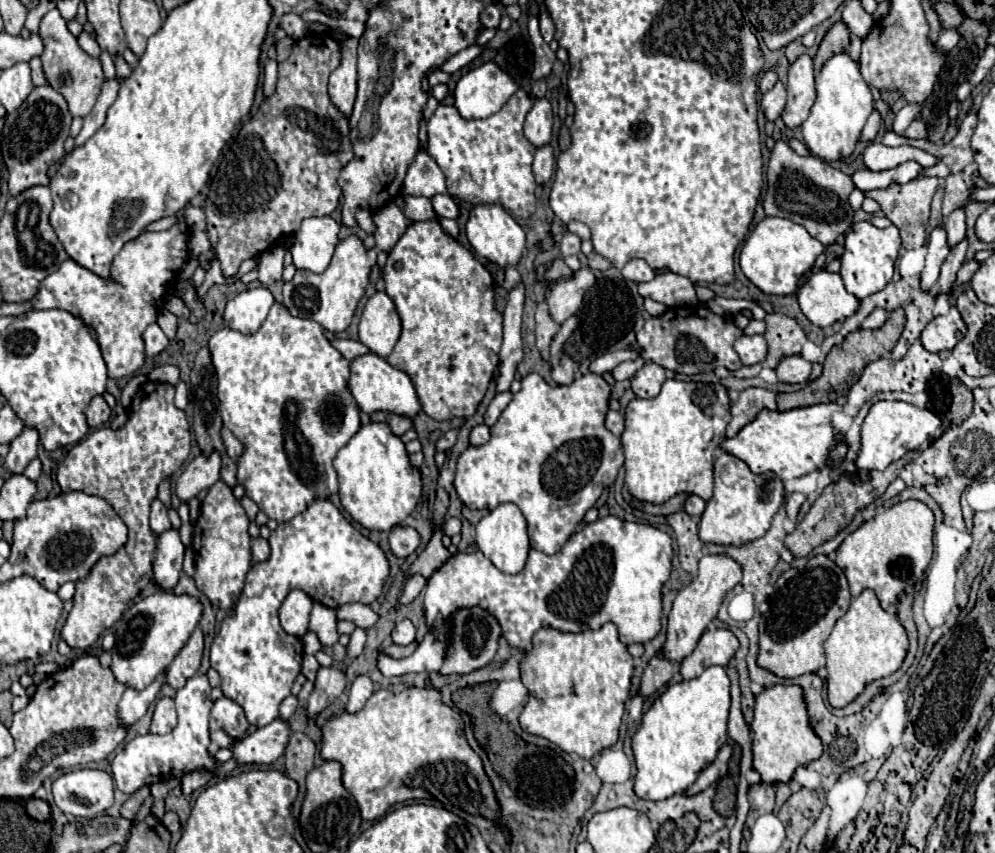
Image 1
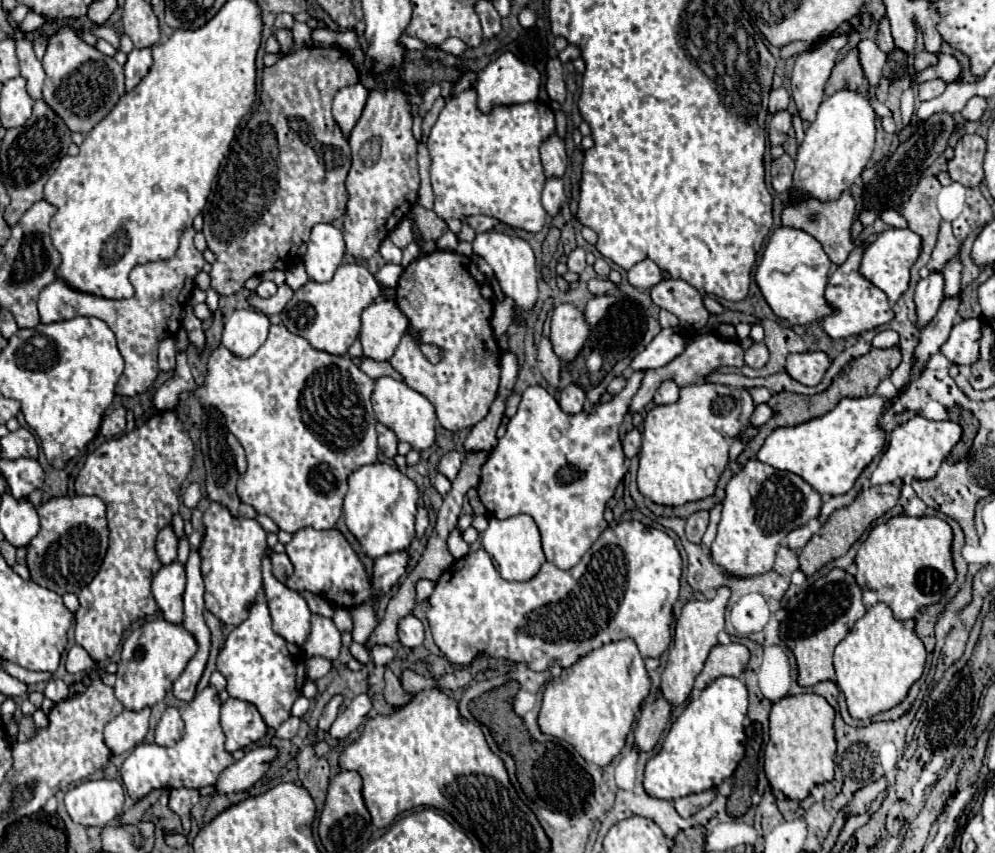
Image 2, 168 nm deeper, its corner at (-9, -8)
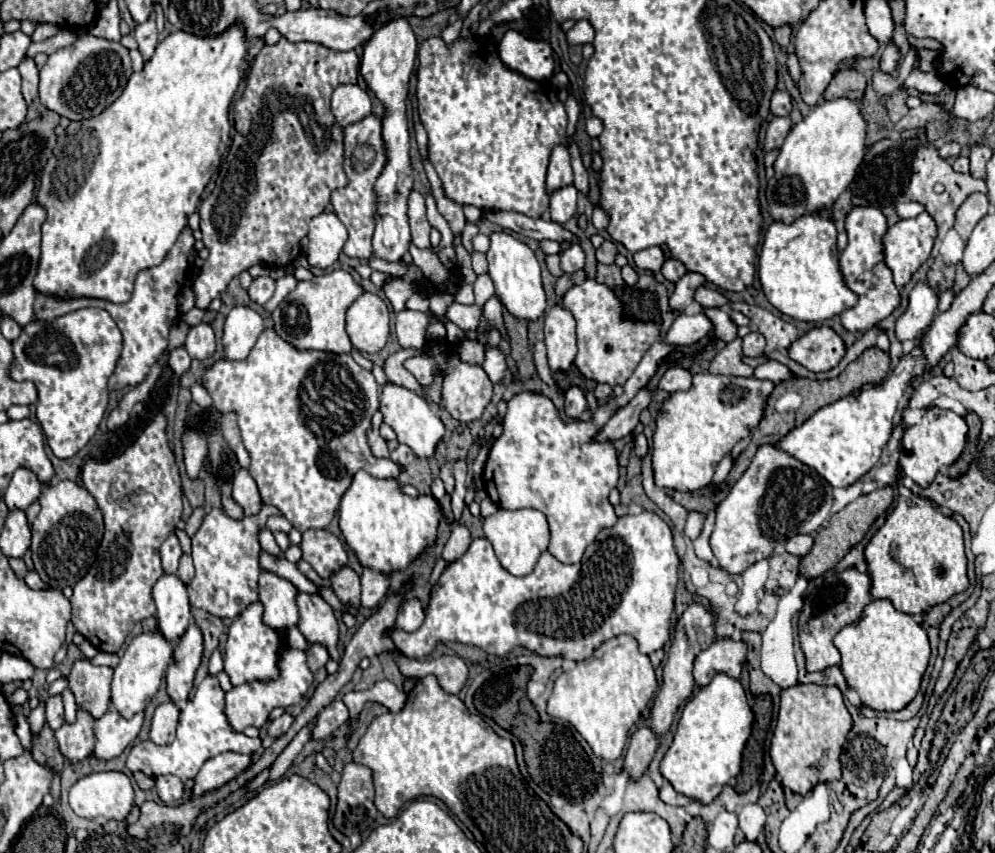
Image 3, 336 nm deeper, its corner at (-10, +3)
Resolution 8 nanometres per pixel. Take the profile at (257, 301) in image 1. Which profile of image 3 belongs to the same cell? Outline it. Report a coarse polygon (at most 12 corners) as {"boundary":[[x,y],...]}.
{"boundary":[[248,306],[230,310],[224,324],[226,360],[244,360],[264,330]]}

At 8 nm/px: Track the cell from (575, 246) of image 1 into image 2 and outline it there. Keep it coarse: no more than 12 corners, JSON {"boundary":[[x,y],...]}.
{"boundary":[[573,249],[567,267],[573,273],[583,273],[585,251]]}

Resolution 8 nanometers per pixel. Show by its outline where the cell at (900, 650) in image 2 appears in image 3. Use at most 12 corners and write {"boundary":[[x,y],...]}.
{"boundary":[[872,600],[834,640],[872,710],[902,710],[930,658],[926,630]]}

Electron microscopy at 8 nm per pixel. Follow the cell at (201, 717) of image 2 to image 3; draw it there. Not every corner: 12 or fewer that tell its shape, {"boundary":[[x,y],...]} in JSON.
{"boundary":[[206,676],[180,710],[176,740],[136,742],[128,768],[186,782],[222,752],[250,756],[236,732],[224,690]]}

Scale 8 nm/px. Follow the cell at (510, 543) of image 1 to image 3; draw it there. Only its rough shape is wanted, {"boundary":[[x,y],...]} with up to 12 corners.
{"boundary":[[498,510],[484,534],[512,576],[534,570],[548,548],[546,516]]}

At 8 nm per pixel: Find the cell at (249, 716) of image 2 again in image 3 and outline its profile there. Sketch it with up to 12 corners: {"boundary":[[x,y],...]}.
{"boundary":[[284,646],[278,678],[226,692],[234,730],[260,728],[272,708],[300,704],[312,686],[306,652]]}

